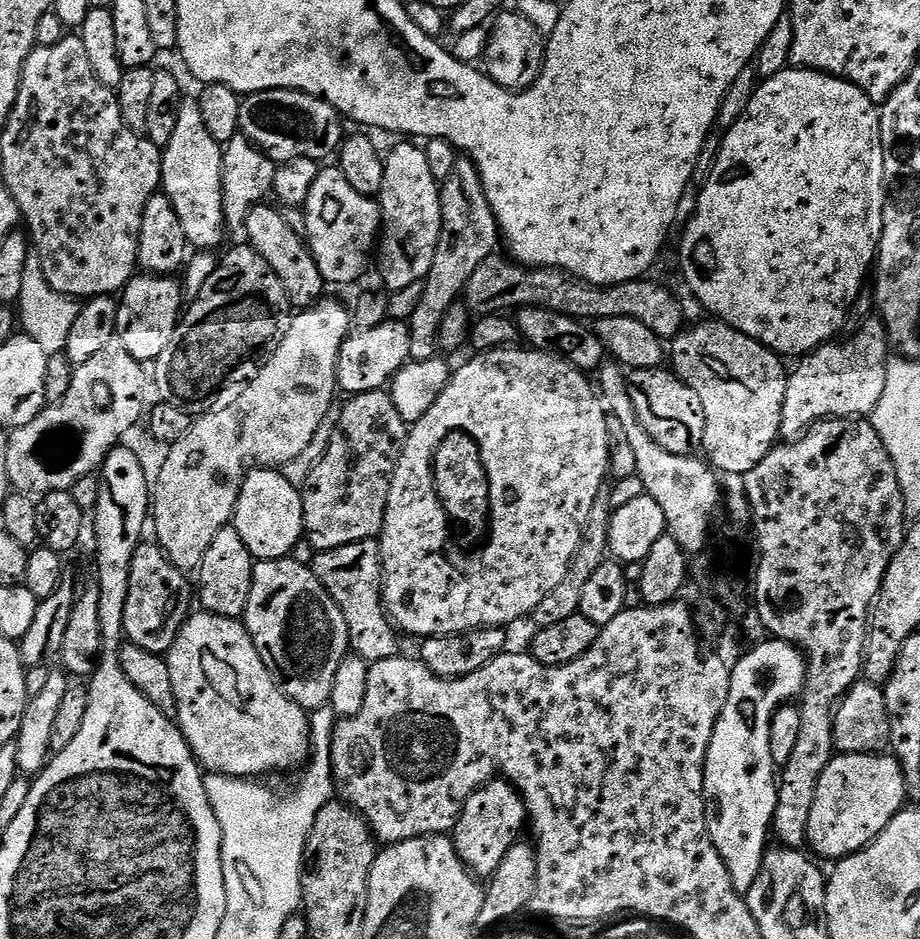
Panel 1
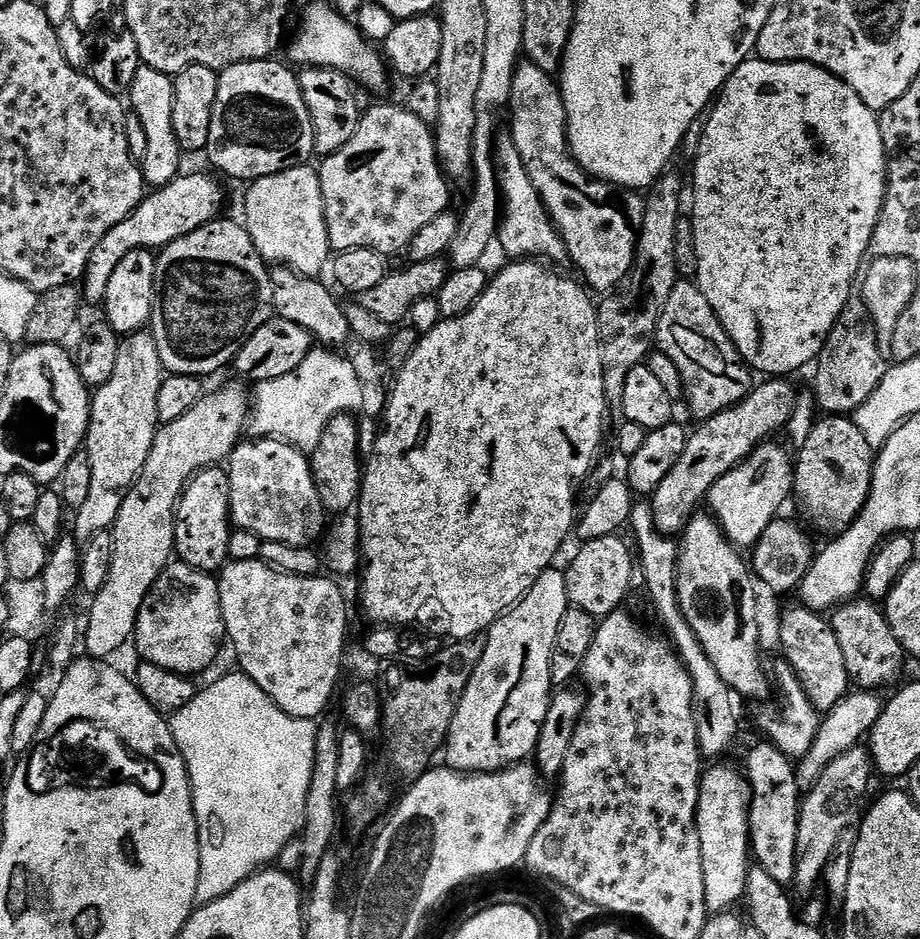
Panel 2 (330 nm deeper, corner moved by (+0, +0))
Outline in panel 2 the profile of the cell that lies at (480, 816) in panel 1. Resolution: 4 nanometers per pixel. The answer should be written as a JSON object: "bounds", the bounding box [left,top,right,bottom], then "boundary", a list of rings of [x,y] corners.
{"bounds":[446,568,570,772],"boundary":[[[558,568],[543,572],[532,589],[488,629],[484,653],[448,731],[446,764],[456,772],[502,772],[535,753],[540,724],[554,691],[552,651],[556,631],[570,606],[567,578]]]}

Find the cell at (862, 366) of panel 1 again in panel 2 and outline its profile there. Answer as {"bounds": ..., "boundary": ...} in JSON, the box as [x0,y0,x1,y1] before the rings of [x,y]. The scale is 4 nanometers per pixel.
{"bounds":[706,442,794,550],"boundary":[[[776,442],[761,443],[738,467],[718,478],[708,492],[706,504],[712,507],[711,515],[737,549],[748,550],[756,545],[766,526],[781,515],[780,507],[793,495],[794,460],[788,455],[789,449],[779,448]]]}

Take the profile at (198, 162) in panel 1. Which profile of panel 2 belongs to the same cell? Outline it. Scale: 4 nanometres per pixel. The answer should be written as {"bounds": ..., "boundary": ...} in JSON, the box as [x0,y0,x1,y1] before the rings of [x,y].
{"bounds":[130,67,182,190],"boundary":[[[140,67],[134,74],[130,85],[132,108],[136,111],[136,120],[144,131],[144,160],[142,171],[145,185],[155,190],[164,188],[181,175],[180,156],[182,149],[174,134],[174,80],[153,68]]]}

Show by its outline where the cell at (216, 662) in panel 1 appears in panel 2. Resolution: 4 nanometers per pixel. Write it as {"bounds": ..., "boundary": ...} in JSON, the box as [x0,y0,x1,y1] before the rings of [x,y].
{"bounds":[134,563,225,678],"boundary":[[[169,563],[148,591],[136,619],[134,645],[139,659],[192,678],[215,662],[225,636],[217,577],[188,564]]]}

